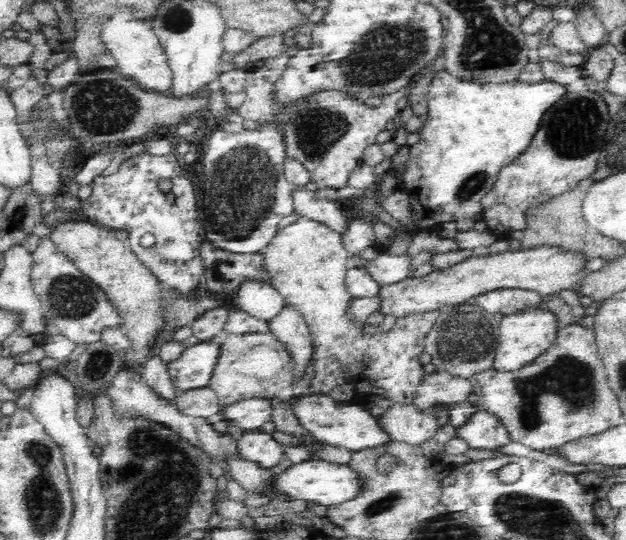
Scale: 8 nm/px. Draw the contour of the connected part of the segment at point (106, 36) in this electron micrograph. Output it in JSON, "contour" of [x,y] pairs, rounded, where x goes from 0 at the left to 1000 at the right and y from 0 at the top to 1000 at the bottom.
{"contour":[[[182,30],[163,48],[163,74],[166,74],[169,89],[176,93],[176,100],[182,104],[182,111],[185,111],[185,119],[192,126],[192,135],[200,143],[236,169],[272,170],[275,131],[268,122],[268,106],[265,106],[262,91],[256,85],[240,41],[195,37],[195,30]]]}

